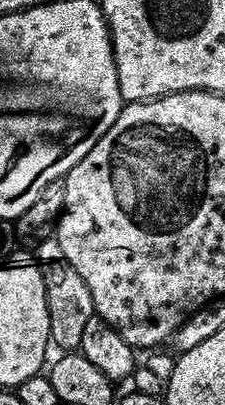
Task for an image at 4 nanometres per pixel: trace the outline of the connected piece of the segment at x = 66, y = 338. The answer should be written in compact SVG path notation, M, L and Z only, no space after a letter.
M54 237L34 244L34 262L39 264L39 272L45 281L45 305L49 305L49 333L51 343L59 346L63 353L78 352L81 345L81 337L85 333L85 325L90 319L96 318L93 297L89 297L89 289L85 281L73 265L65 257L61 245Z

